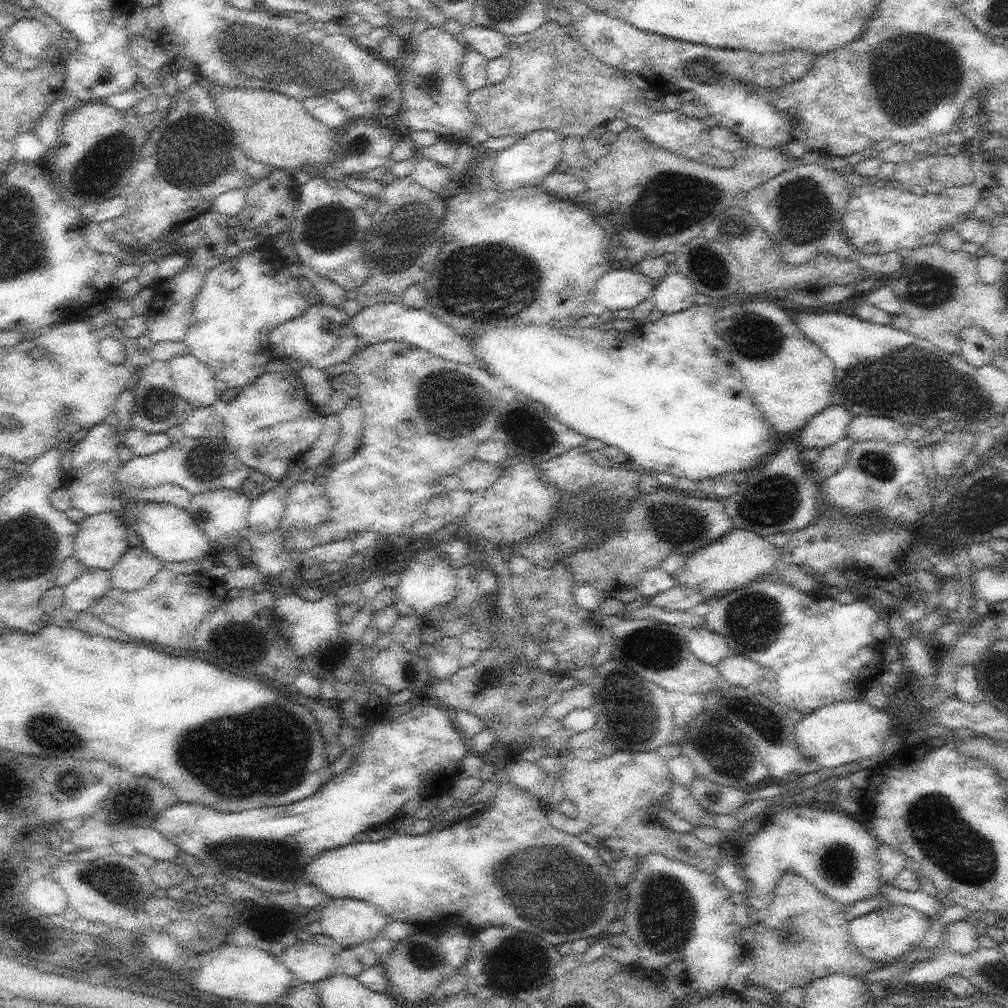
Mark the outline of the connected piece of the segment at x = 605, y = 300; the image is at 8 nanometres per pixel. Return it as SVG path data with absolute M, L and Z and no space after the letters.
M610 270L597 284L594 299L597 310L616 312L634 310L651 296L656 282L643 273L632 270Z

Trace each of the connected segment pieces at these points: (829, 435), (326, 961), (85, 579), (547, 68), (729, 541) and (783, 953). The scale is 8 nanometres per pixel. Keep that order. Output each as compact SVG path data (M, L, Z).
M832 403L826 410L815 416L797 435L800 446L823 448L847 436L848 425L855 416L847 408Z
M299 941L294 946L285 947L278 958L304 983L318 984L324 978L332 978L339 973L333 949L316 942Z
M85 569L81 576L65 586L65 604L80 614L88 612L112 587L108 571Z
M546 22L535 32L511 36L508 41L505 54L511 63L508 78L501 84L476 90L468 98L468 108L491 140L536 130L550 130L564 139L578 136L583 140L595 128L608 125L610 120L622 119L640 128L656 146L697 162L710 161L709 154L714 147L711 128L680 110L653 111L651 102L643 98L644 91L636 88L622 70L594 58L582 42L568 36L558 22Z
M732 529L722 538L708 543L704 548L688 554L686 564L677 576L677 586L696 588L710 601L712 596L729 593L731 590L742 588L756 582L757 578L778 571L782 566L780 548L770 544L767 537L761 537L746 529Z
M786 873L775 891L775 899L770 906L751 911L749 926L756 932L750 945L750 959L754 970L746 977L748 982L760 988L771 990L778 998L791 986L805 989L811 982L834 973L844 973L853 977L866 976L870 970L879 968L877 961L865 957L854 944L849 933L849 921L846 919L848 905L841 905L827 897L817 886L796 873Z

